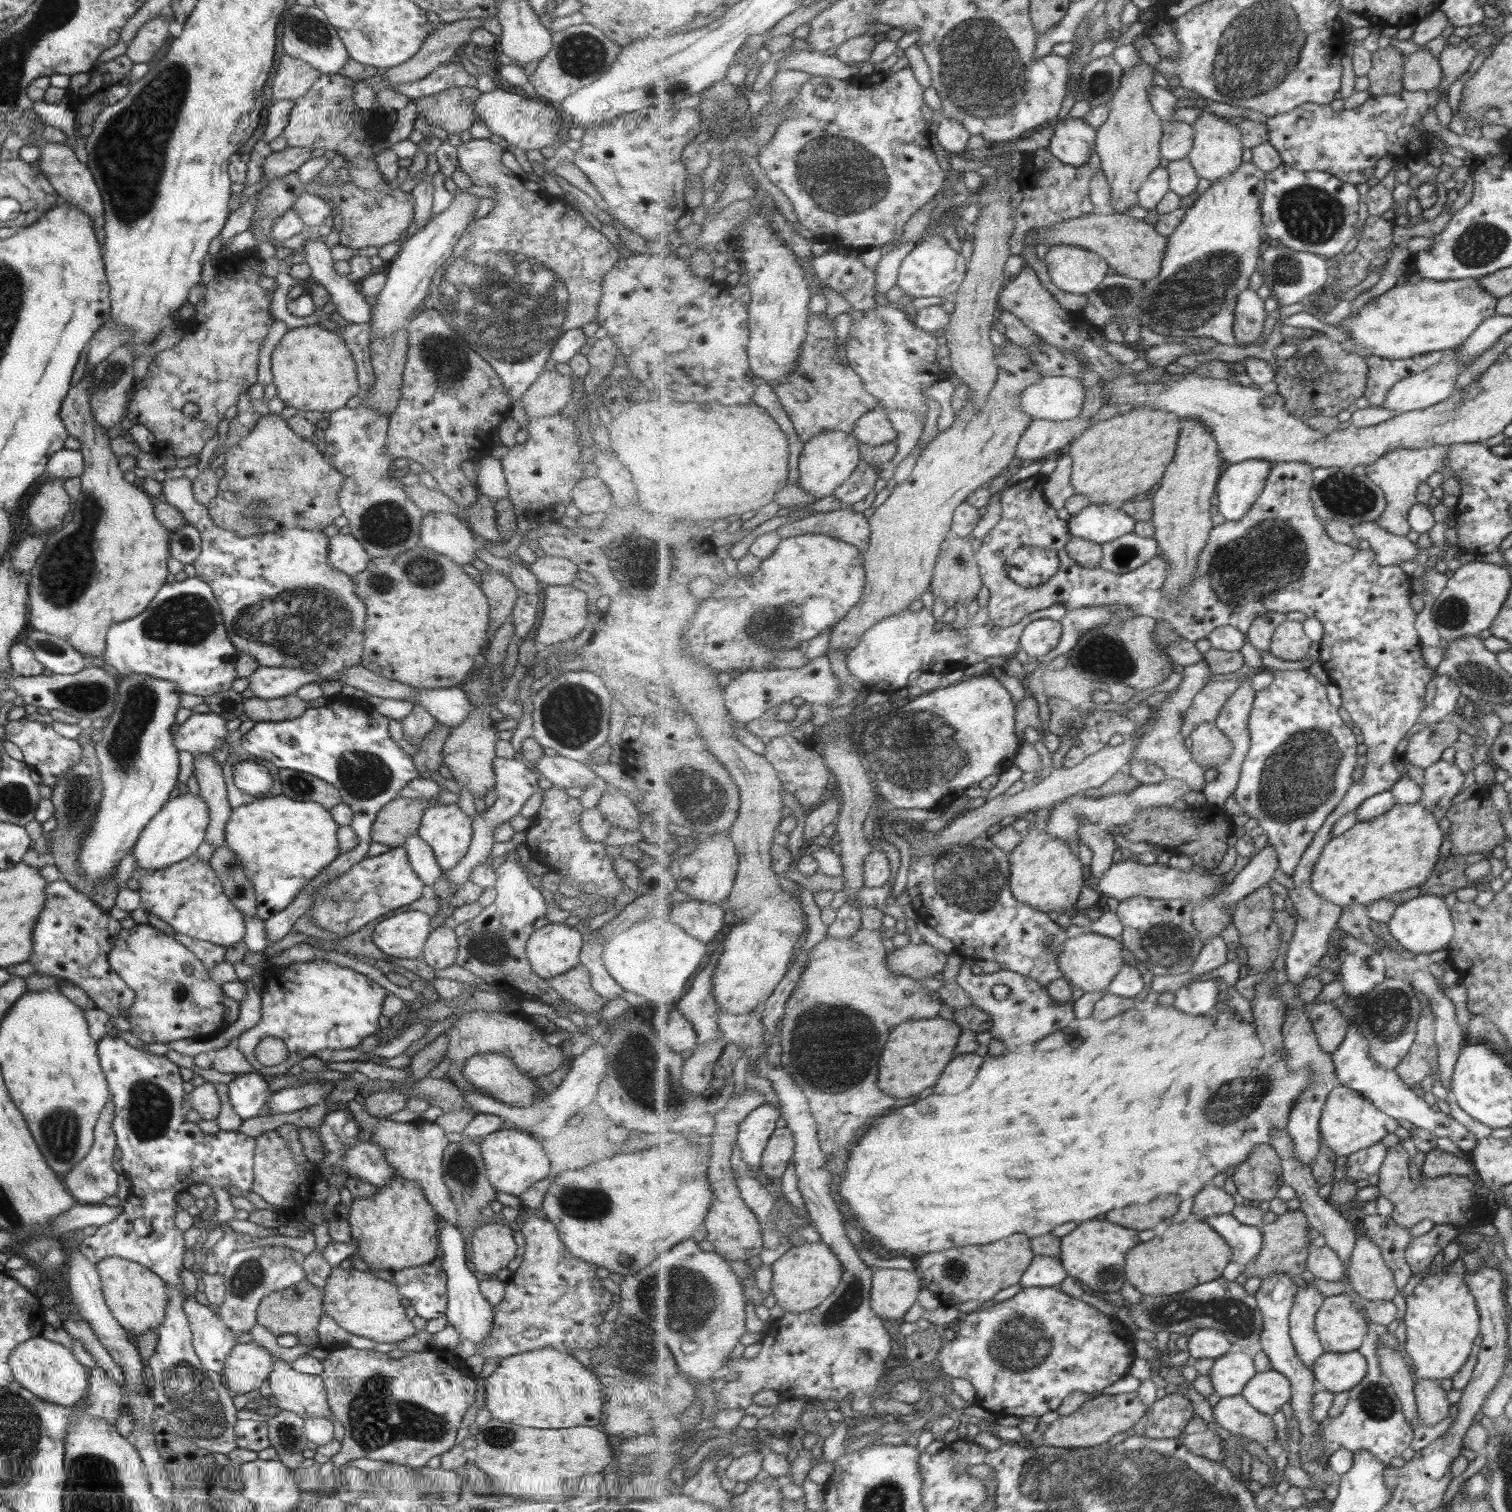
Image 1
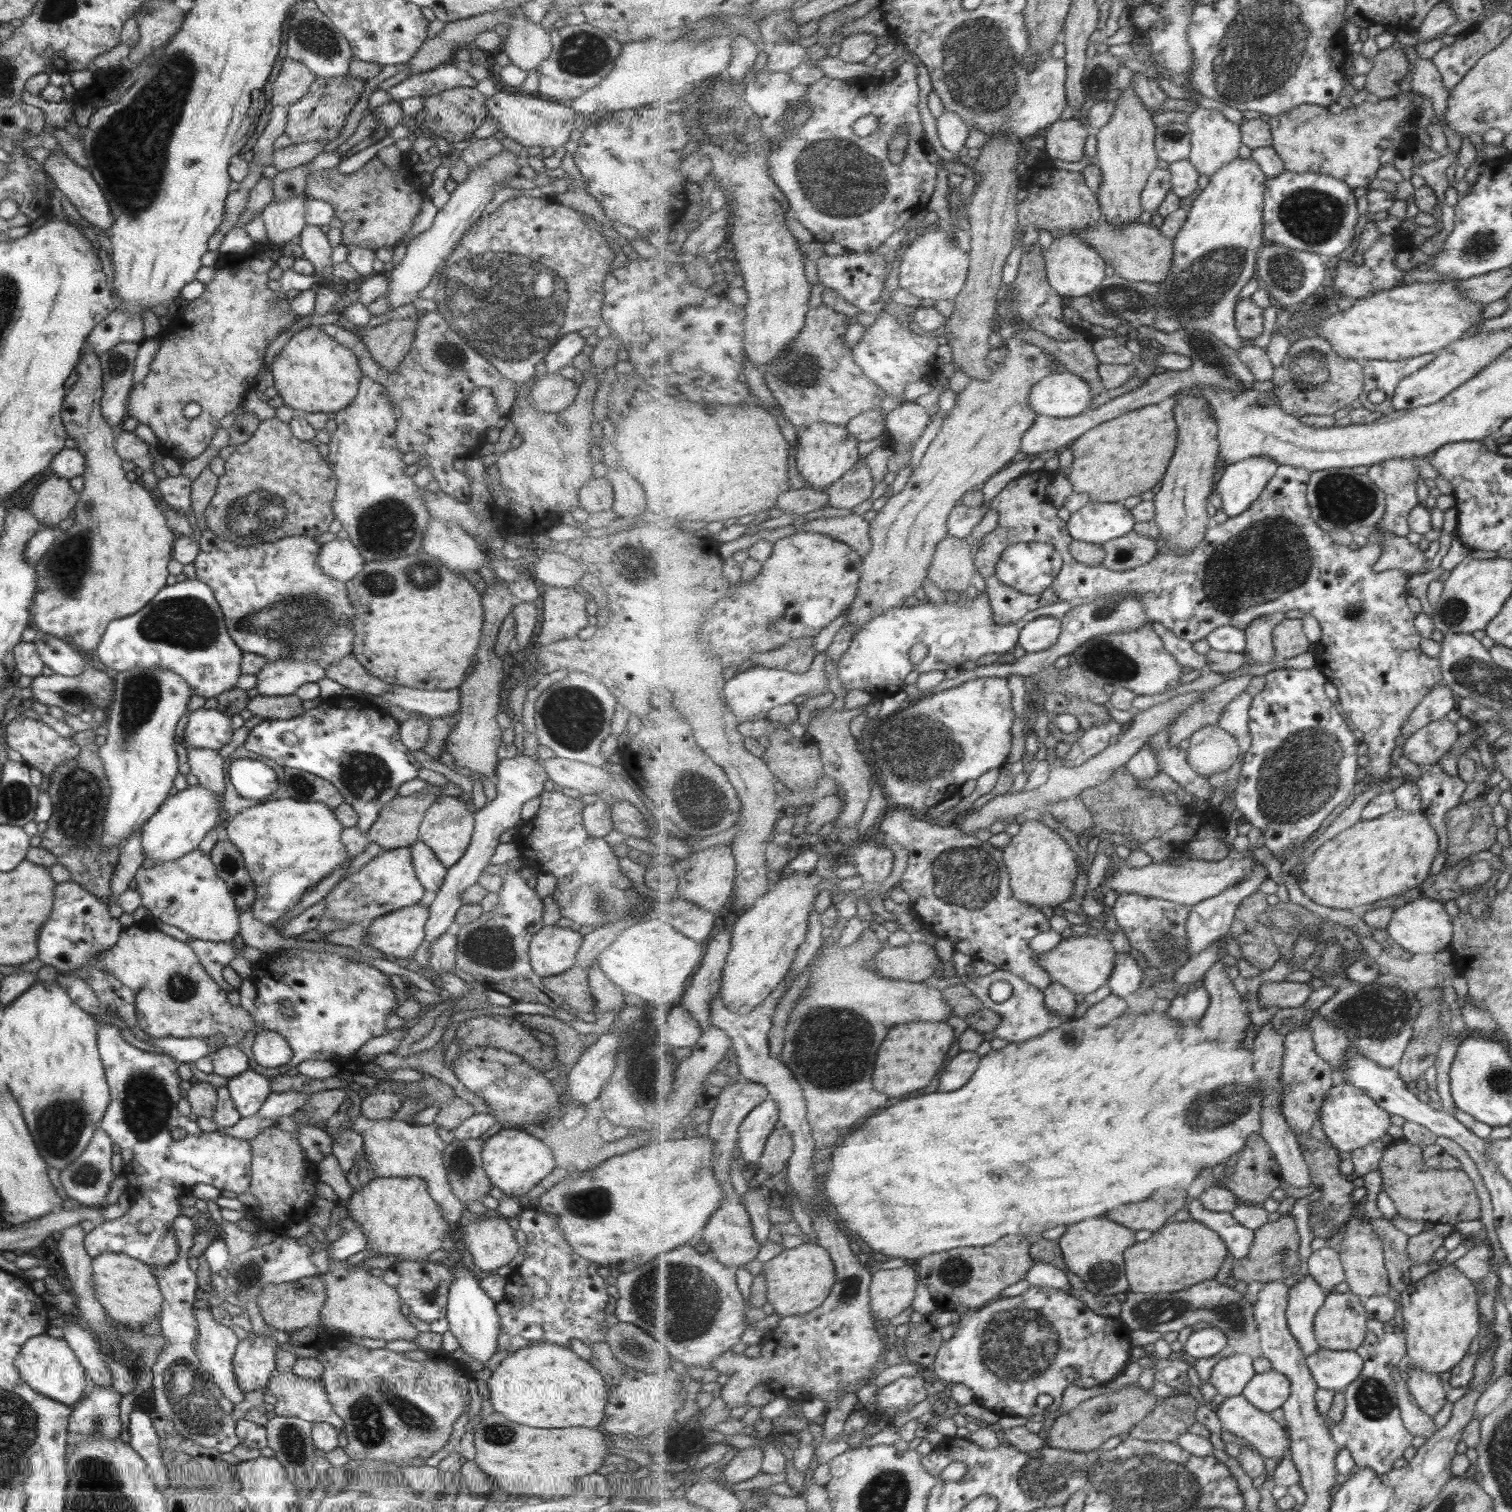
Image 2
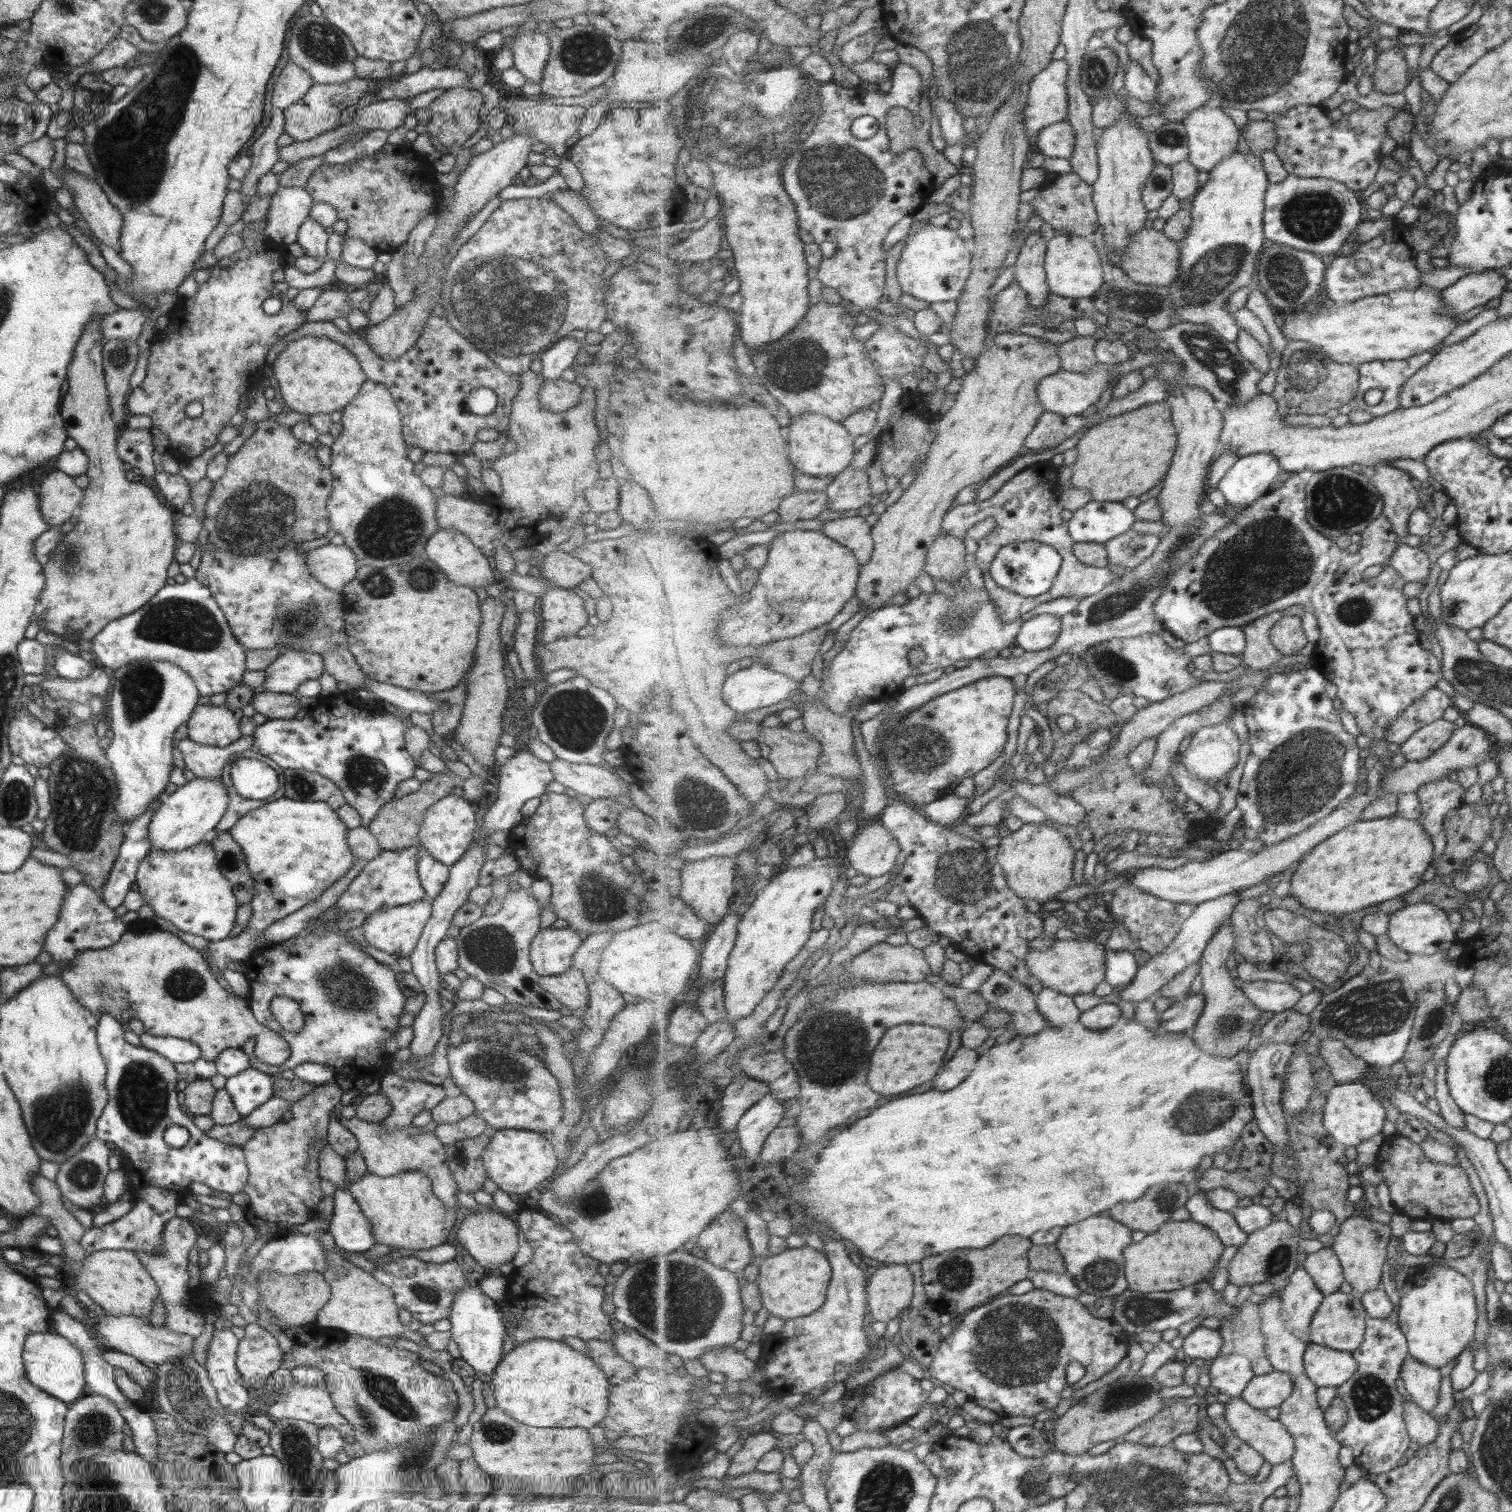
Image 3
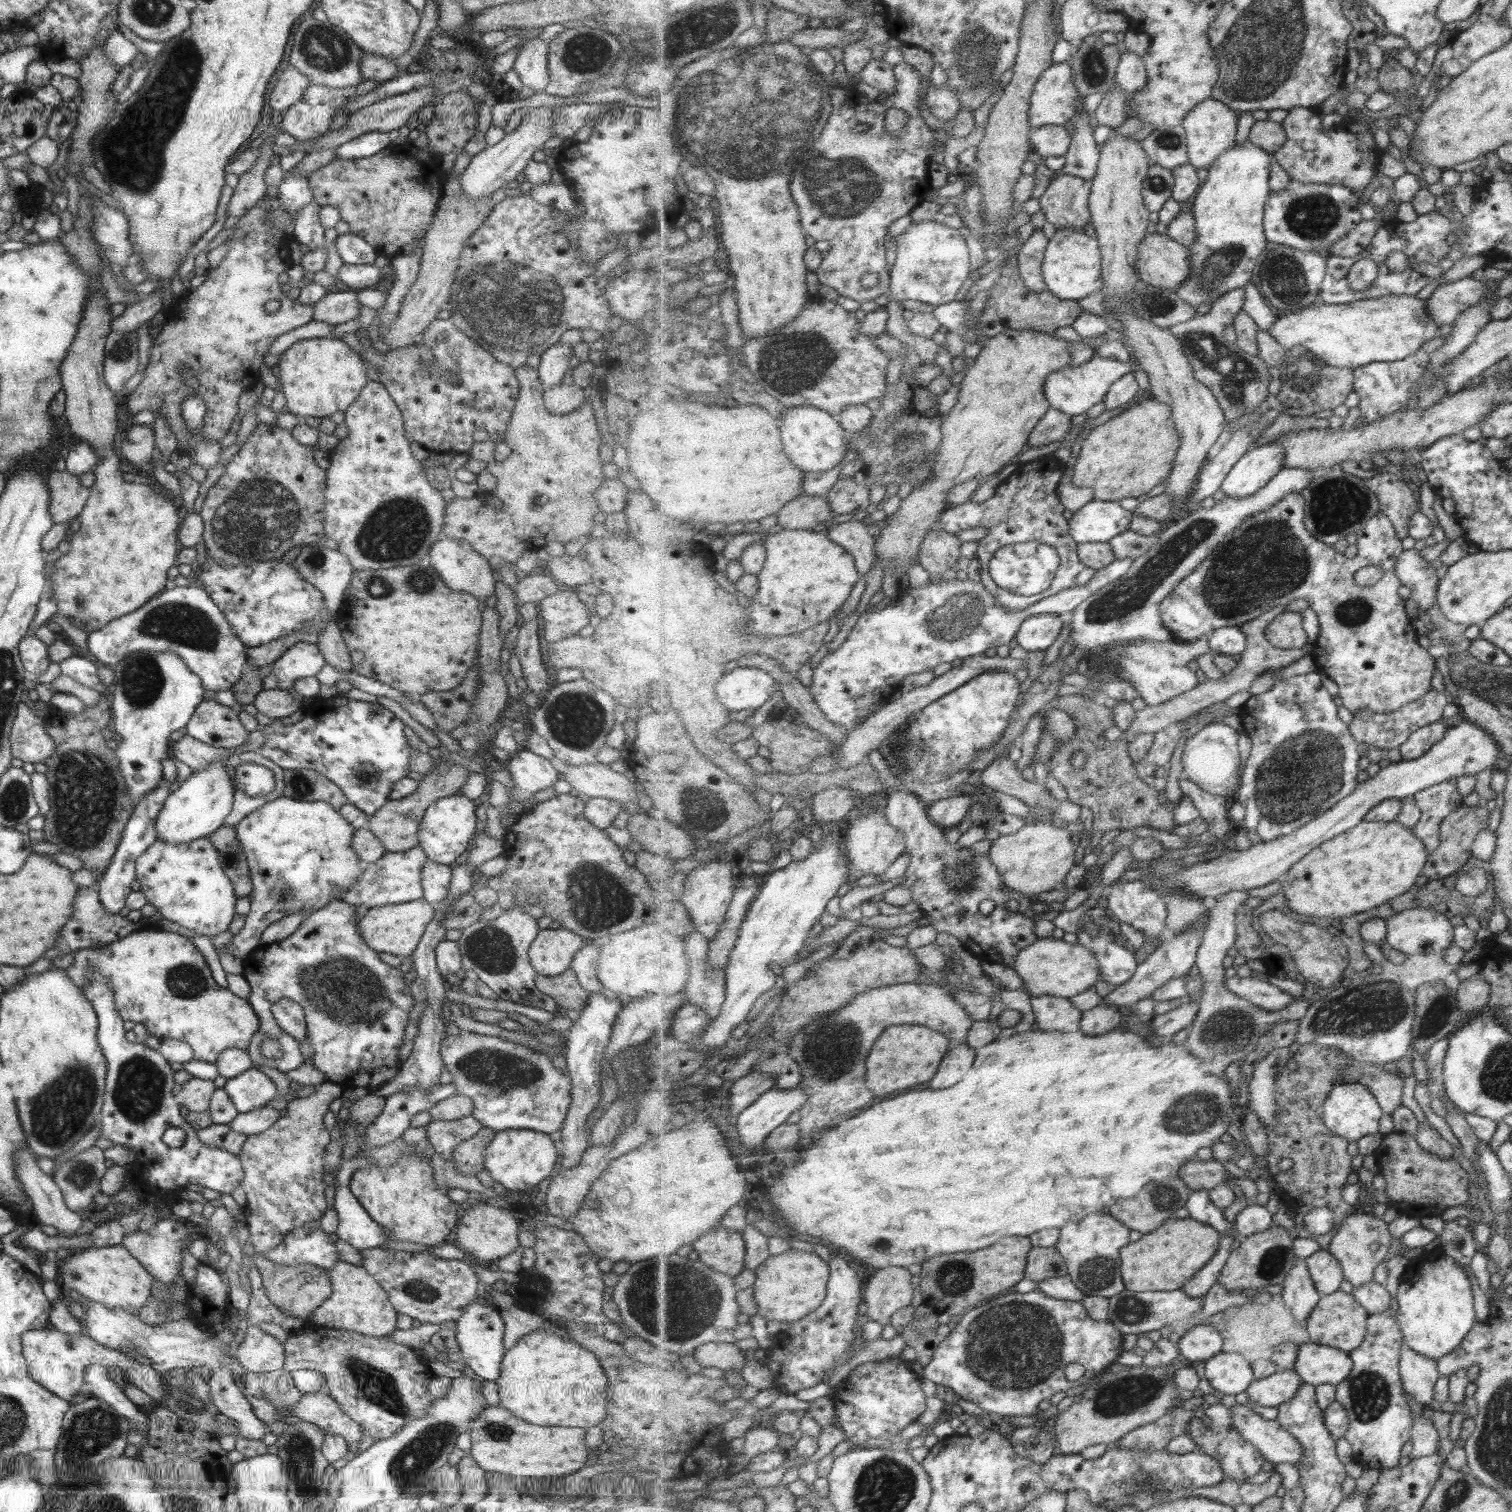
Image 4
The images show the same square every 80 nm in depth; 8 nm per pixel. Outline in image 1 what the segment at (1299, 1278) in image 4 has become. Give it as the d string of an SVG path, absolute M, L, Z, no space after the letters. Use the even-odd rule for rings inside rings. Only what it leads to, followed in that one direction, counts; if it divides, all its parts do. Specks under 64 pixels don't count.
M1313 1283L1308 1284L1306 1288L1299 1287L1295 1297L1295 1304L1290 1314L1290 1335L1294 1340L1295 1348L1299 1358L1302 1358L1302 1361L1313 1372L1315 1361L1326 1351L1326 1347L1320 1341L1318 1331L1316 1330L1316 1314L1322 1308L1325 1300L1326 1298L1317 1290Z

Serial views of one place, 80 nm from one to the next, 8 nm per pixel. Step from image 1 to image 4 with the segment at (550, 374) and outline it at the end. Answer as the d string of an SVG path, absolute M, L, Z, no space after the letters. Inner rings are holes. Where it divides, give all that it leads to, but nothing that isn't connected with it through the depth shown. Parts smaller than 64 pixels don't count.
M573 383L556 384L542 391L542 401L549 414L569 414L583 404L583 399L582 389Z

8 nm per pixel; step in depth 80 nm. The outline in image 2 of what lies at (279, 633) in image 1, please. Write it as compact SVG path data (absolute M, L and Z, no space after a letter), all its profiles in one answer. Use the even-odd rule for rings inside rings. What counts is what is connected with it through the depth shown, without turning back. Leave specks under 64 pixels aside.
M181 474L157 478L156 487L163 499L162 503L183 516L191 514L190 483L189 478ZM207 526L200 532L199 552L193 562L195 579L211 589L220 606L228 636L242 653L258 654L269 662L289 657L295 661L313 661L324 669L353 652L352 604L347 598L345 584L329 579L319 571L316 554L321 544L315 539L292 535L269 543L239 547L239 544L217 539Z

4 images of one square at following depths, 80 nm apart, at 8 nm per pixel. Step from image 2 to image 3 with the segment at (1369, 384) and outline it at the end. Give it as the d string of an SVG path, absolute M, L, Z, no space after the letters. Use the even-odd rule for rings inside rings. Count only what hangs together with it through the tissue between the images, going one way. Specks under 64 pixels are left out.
M1443 346L1425 351L1405 360L1373 361L1358 364L1360 385L1356 392L1355 402L1365 412L1375 417L1385 416L1400 408L1400 396L1404 384L1427 366ZM1373 388L1382 391L1382 399L1376 405L1365 402L1365 394Z

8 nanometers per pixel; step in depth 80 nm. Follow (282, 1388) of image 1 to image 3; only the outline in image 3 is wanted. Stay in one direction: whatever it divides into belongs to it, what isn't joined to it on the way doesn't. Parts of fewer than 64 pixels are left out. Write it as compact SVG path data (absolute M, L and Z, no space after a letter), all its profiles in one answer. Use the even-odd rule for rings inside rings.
M293 1381L293 1385L278 1397L275 1404L265 1408L270 1420L291 1418L310 1422L318 1429L331 1427L349 1446L354 1443L353 1427L337 1412L323 1385L301 1387Z

